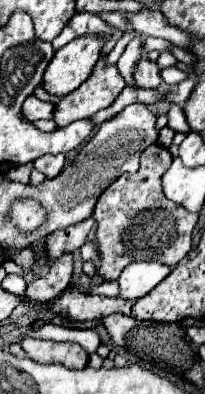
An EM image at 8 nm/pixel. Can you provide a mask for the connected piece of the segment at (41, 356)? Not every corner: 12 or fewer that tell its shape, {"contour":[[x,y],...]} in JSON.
{"contour":[[24,338],[28,358],[72,370],[88,364],[80,344]]}

